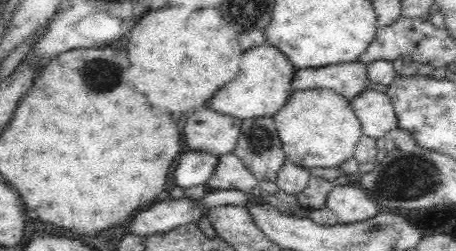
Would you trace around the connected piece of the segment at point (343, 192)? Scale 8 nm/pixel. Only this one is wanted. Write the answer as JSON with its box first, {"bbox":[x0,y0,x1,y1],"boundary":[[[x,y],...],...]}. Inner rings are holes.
{"bbox":[325,180,379,222],"boundary":[[[354,180],[344,186],[333,186],[325,206],[340,217],[340,222],[362,222],[379,213],[377,203]]]}

